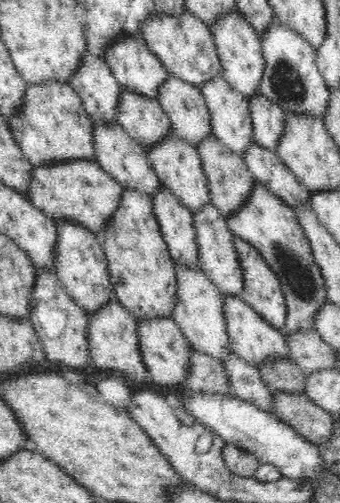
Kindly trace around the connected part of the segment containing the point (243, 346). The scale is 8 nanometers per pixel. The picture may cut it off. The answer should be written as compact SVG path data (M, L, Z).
M225 294L223 297L223 310L225 310L225 324L227 324L227 336L229 347L241 359L251 365L259 367L267 359L289 358L289 346L283 336L282 329L271 327L250 305L247 305L238 296Z

